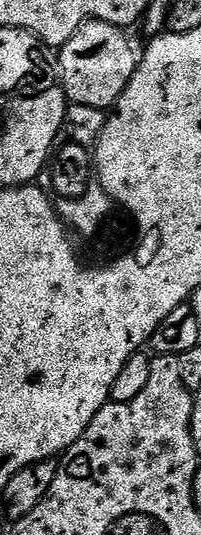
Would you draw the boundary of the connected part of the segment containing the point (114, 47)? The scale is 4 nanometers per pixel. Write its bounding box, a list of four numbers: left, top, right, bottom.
[56,20,140,109]

